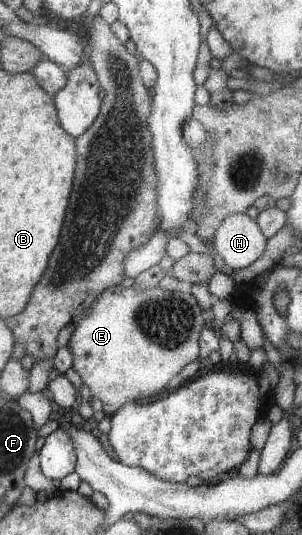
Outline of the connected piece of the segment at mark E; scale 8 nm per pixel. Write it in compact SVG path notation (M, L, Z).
M116 285L103 290L97 298L89 313L73 327L66 348L72 354L73 370L89 388L90 396L102 402L104 414L110 416L123 404L137 403L138 400L159 394L183 366L198 358L199 332L206 314L193 295L163 291L158 287L141 290L134 285L129 288Z

